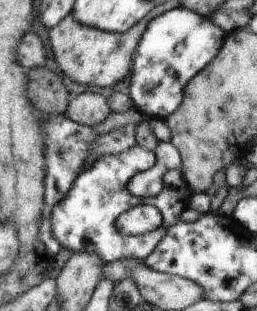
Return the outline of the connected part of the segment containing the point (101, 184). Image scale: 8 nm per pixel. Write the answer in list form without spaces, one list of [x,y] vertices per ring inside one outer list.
[[[133,146],[121,154],[103,156],[95,160],[85,172],[77,174],[71,188],[63,196],[63,200],[59,200],[53,206],[53,210],[47,214],[51,224],[51,234],[55,242],[59,242],[61,250],[69,250],[71,254],[95,254],[95,258],[99,258],[103,264],[113,260],[123,260],[123,258],[145,260],[161,242],[165,228],[143,236],[127,236],[117,230],[115,226],[117,218],[129,208],[145,204],[145,206],[155,206],[163,214],[163,226],[173,226],[179,222],[179,214],[185,208],[189,208],[189,202],[193,198],[191,186],[183,180],[183,174],[175,170],[169,170],[163,174],[163,188],[157,196],[145,198],[145,200],[131,196],[125,190],[129,178],[135,176],[137,172],[151,168],[155,162],[157,162],[155,152],[145,150],[141,146]]]

